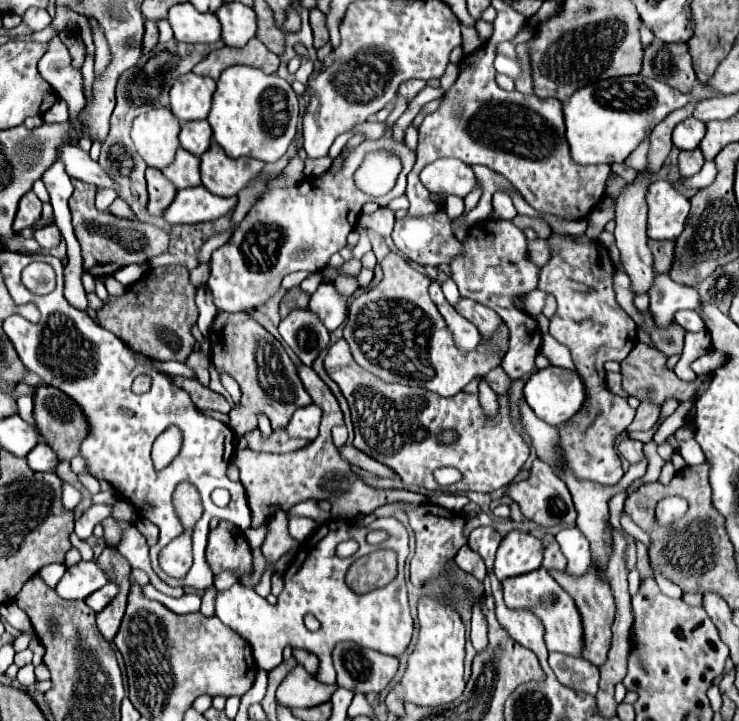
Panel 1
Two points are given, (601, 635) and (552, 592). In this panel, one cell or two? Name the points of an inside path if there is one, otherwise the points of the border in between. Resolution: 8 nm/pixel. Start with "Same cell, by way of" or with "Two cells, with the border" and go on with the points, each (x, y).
Two cells, with the border (548, 570), (548, 573), (573, 597), (573, 600), (576, 601), (577, 608), (580, 610), (581, 620), (583, 621), (582, 625), (584, 625), (584, 658)

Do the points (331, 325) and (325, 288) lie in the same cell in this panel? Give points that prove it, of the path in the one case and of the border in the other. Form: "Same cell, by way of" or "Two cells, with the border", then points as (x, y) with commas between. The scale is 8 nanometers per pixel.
Same cell, by way of (332, 321)

